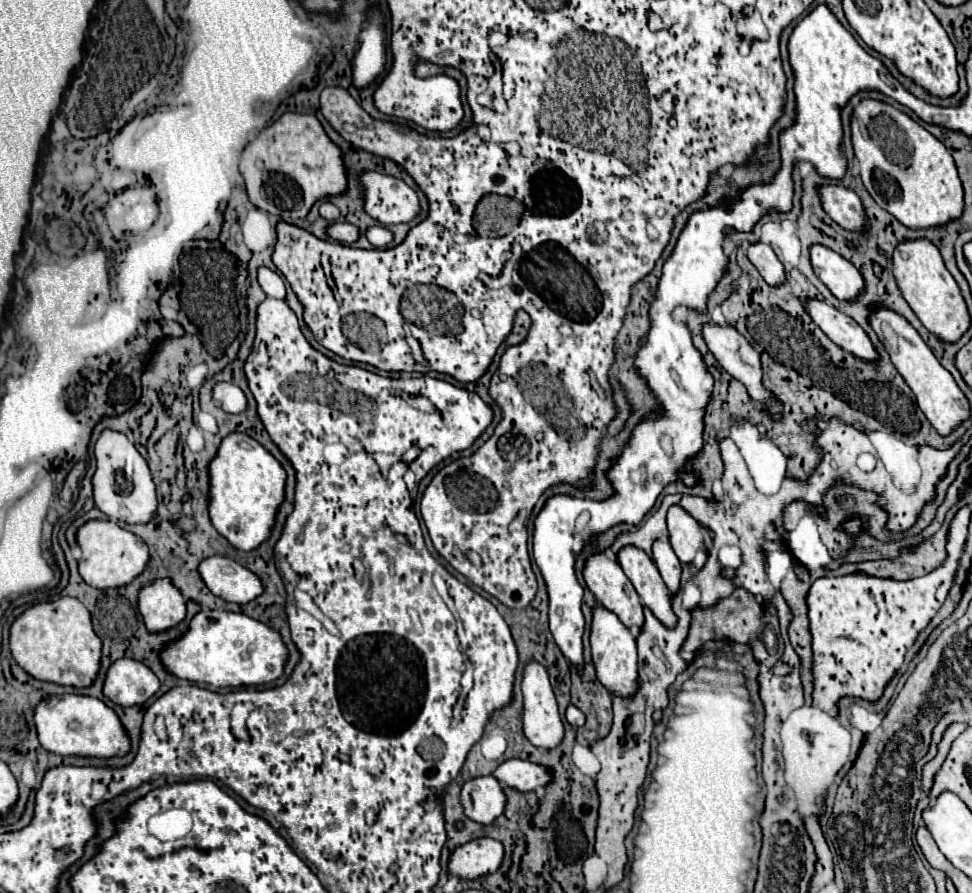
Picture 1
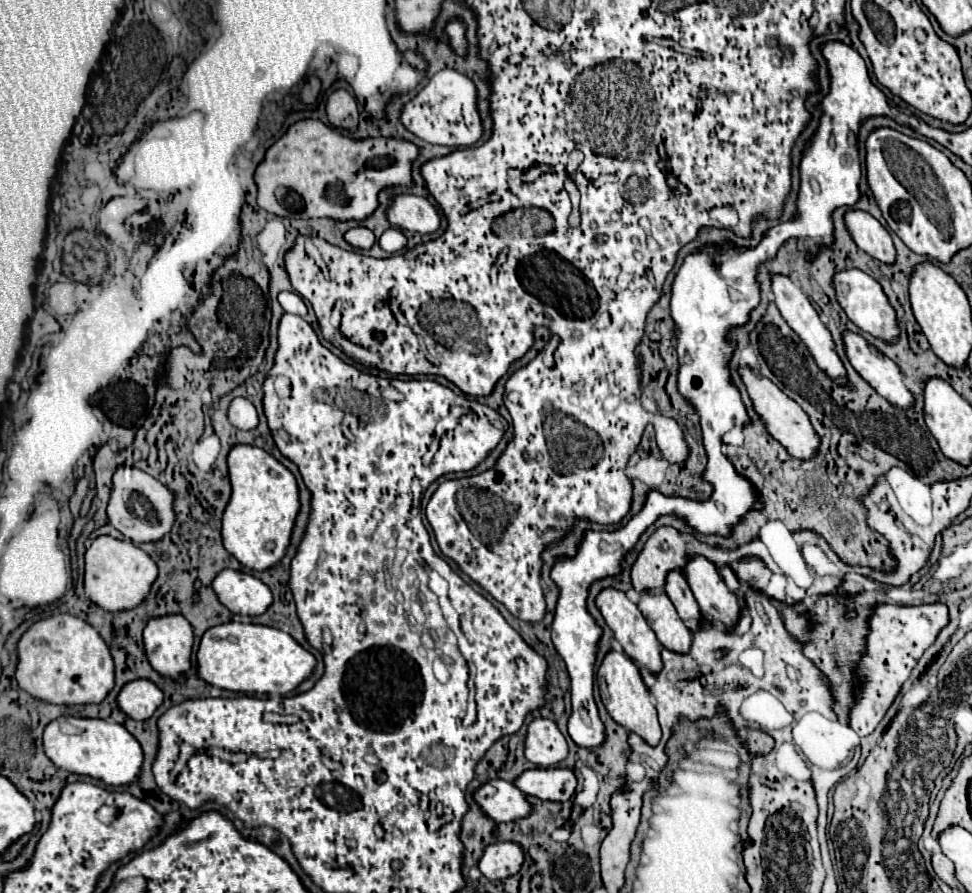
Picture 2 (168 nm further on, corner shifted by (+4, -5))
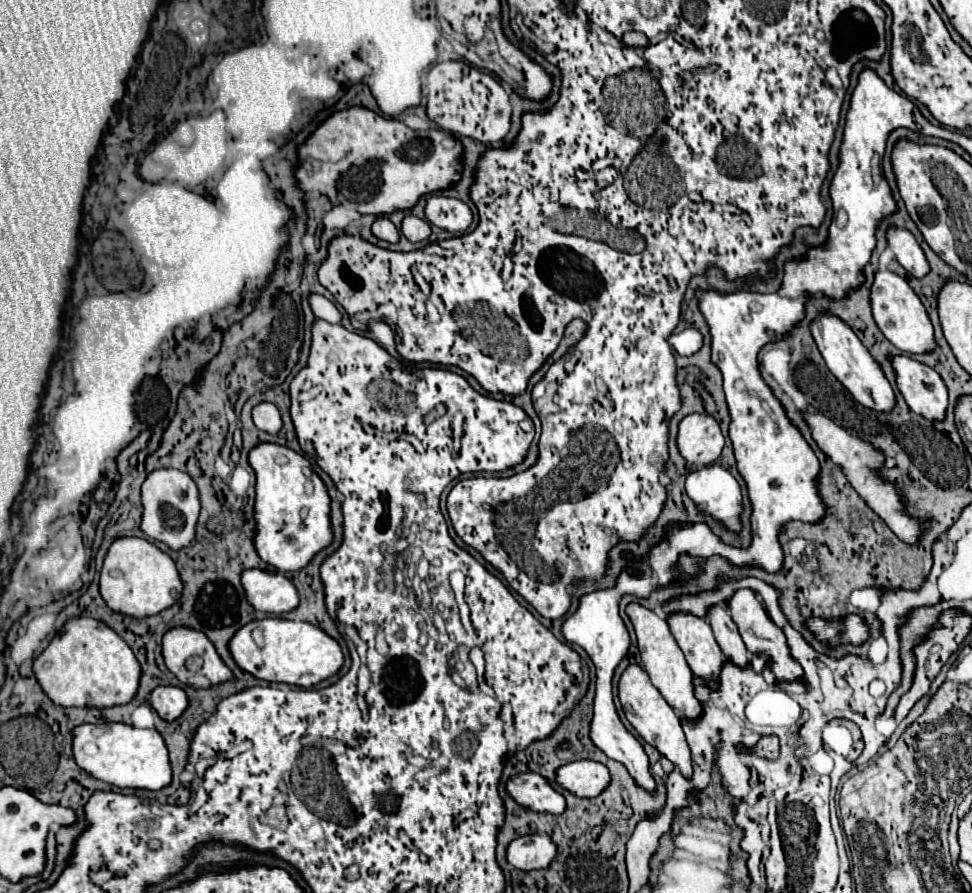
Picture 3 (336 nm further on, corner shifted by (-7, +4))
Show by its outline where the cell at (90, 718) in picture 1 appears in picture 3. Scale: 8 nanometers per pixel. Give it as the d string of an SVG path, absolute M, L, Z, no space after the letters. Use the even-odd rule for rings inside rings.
M124 723L80 725L74 729L74 759L88 775L118 789L160 791L172 783L168 747L156 729L138 729Z

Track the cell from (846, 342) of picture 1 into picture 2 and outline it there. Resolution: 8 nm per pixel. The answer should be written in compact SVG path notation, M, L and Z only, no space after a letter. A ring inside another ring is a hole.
M843 330L843 346L851 366L867 380L883 398L899 408L913 406L913 394L903 384L903 374L897 364L881 354L875 346L851 330Z

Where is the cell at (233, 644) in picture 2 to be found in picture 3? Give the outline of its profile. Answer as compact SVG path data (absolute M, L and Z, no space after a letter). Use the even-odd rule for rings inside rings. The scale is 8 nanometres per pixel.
M262 619L244 625L234 635L234 641L230 641L230 651L240 669L252 673L254 677L304 689L314 687L320 681L336 675L344 665L344 653L336 639L332 639L316 625L288 619ZM256 631L260 631L262 637L258 637Z

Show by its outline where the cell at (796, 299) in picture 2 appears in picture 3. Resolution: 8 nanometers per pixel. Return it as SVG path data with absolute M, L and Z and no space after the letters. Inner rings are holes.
M824 315L818 321L812 321L812 335L816 339L816 345L832 371L832 375L852 393L852 397L874 411L892 411L896 405L896 397L892 391L892 385L888 383L884 371L876 363L876 359L870 355L870 351L862 345L862 341L856 337L856 333L844 323L838 321L834 315Z

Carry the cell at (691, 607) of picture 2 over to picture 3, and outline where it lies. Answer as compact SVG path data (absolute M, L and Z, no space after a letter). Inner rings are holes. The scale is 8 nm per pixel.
M722 605L710 607L708 623L710 623L714 637L722 649L722 653L726 655L726 659L738 667L746 667L750 663L748 651L746 651L746 645L738 633L738 627L734 625L728 609Z

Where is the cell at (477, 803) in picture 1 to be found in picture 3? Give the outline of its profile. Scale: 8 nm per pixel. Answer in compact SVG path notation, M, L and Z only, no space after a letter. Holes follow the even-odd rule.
M520 773L510 777L506 791L512 795L514 801L538 813L562 815L566 811L564 795L558 793L550 785L550 781L538 773Z

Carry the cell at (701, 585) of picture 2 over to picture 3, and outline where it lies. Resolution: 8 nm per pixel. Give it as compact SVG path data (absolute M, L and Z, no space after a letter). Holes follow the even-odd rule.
M740 589L734 593L734 597L728 601L728 611L734 617L734 623L738 625L738 631L744 639L746 649L752 655L764 655L768 659L768 667L774 673L778 683L802 683L804 681L804 669L802 665L790 655L790 647L786 643L784 633L772 623L772 619L768 617L766 609L762 607L762 603L758 601L758 597L750 591L750 589Z

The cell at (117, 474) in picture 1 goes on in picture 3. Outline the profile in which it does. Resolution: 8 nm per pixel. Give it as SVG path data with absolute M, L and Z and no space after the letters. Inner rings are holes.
M156 469L142 485L142 531L154 539L166 543L172 551L188 547L196 539L196 521L200 515L200 493L194 479L178 469Z

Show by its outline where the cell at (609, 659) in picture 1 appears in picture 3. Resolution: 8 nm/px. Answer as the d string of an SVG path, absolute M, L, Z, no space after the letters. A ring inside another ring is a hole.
M630 665L620 679L618 697L620 697L626 719L638 731L638 735L646 743L656 747L662 757L672 761L674 767L686 779L690 779L692 777L692 757L690 757L690 747L686 743L686 737L684 737L684 731L680 725L680 717L674 713L674 709L670 709L670 705L664 701L664 697L658 693L658 689L652 685L648 673L644 673L638 665Z

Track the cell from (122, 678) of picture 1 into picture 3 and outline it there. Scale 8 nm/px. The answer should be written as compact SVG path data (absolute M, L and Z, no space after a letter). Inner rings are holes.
M158 687L152 693L152 707L164 721L176 721L188 709L188 697L180 687Z

